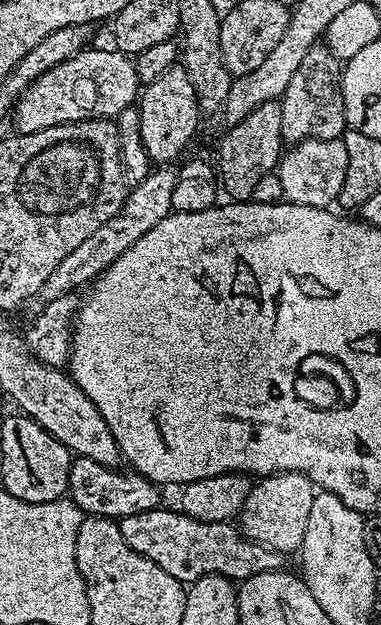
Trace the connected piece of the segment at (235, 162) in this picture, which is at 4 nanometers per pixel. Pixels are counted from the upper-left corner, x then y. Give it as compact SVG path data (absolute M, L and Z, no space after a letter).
M279 101L258 104L246 120L227 127L220 142L220 162L218 161L218 182L228 193L233 202L246 202L252 198L254 188L258 188L258 180L273 173L280 165L282 147L285 145L282 136L282 108Z

